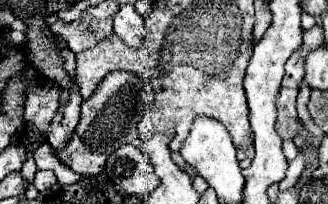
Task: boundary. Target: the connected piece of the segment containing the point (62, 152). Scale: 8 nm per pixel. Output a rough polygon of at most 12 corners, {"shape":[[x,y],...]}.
{"shape":[[111,73],[59,161],[99,175],[113,151],[141,141],[151,93],[133,73]]}

